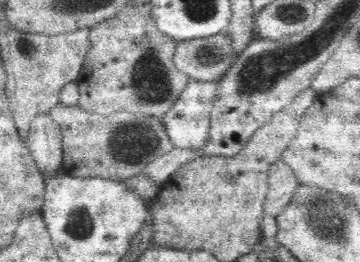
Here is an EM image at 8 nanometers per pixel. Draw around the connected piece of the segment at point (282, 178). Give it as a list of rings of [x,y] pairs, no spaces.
[[[279,159],[269,166],[267,180],[269,180],[269,194],[265,200],[265,212],[269,212],[269,215],[275,218],[285,210],[285,206],[293,198],[297,178],[293,176],[293,169]]]

